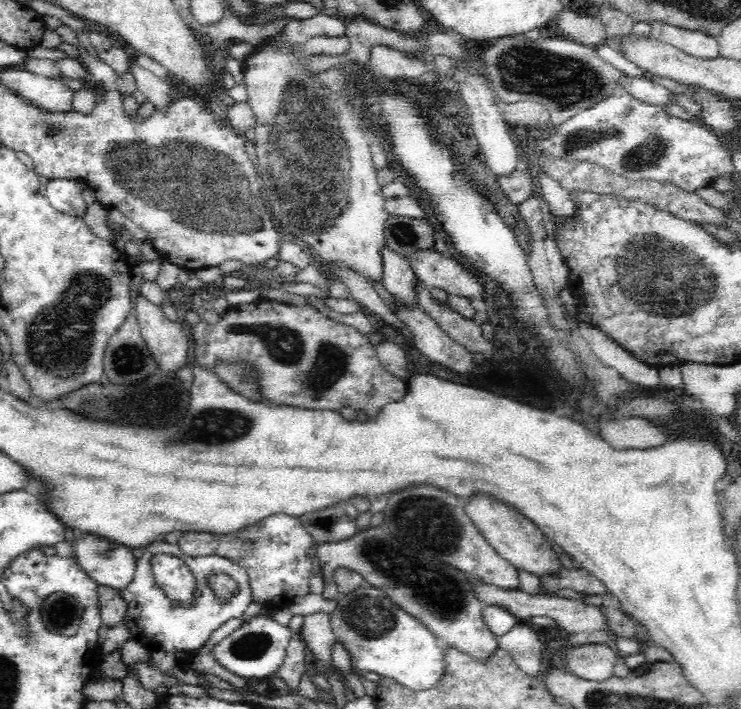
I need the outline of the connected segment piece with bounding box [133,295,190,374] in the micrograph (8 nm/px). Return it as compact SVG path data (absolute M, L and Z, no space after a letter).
M143 296L136 297L133 308L142 339L157 366L166 374L175 374L178 368L187 366L190 346L181 323L169 321L161 307L148 302Z

